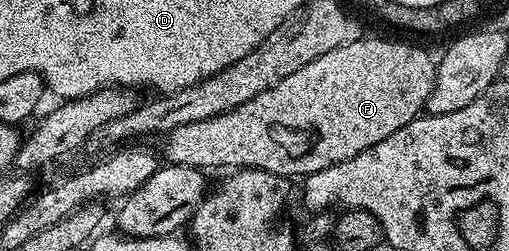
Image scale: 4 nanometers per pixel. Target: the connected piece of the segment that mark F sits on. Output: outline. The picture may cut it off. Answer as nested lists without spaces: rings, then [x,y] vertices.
[[[374,36],[353,40],[320,54],[308,66],[300,66],[296,74],[276,82],[264,94],[256,94],[248,102],[228,110],[216,118],[204,118],[204,122],[188,122],[188,126],[176,126],[176,130],[161,137],[162,152],[166,164],[183,164],[189,168],[211,170],[223,164],[226,170],[259,168],[277,176],[305,178],[316,170],[328,170],[336,162],[344,162],[376,142],[384,142],[388,134],[396,134],[400,126],[408,126],[423,115],[428,94],[436,78],[436,60],[422,48],[405,44],[402,40],[381,40]]]

